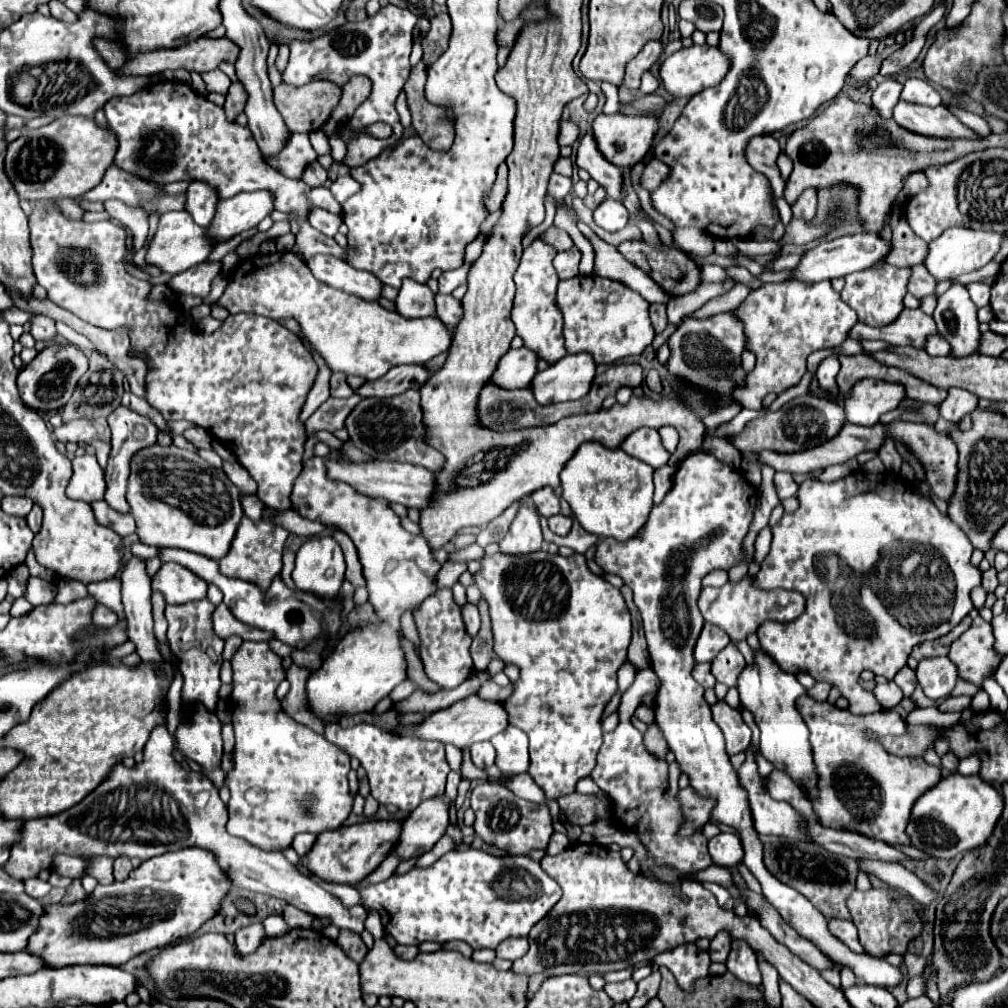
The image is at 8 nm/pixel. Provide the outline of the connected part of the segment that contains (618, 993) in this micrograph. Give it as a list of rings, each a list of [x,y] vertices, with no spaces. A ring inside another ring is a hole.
[[[626,979],[620,983],[606,983],[604,991],[612,1001],[628,1001],[636,993],[636,981]]]

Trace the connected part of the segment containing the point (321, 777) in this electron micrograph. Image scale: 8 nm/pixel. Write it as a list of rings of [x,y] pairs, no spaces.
[[[244,641],[240,649],[232,657],[232,725],[236,735],[234,745],[234,769],[228,773],[230,787],[230,819],[228,833],[266,851],[282,851],[290,847],[294,835],[298,833],[322,833],[326,829],[334,831],[344,825],[352,811],[354,797],[348,787],[348,771],[350,757],[338,745],[326,741],[322,735],[312,729],[290,719],[276,697],[276,689],[280,681],[286,679],[286,669],[282,665],[282,657],[278,657],[266,641]]]

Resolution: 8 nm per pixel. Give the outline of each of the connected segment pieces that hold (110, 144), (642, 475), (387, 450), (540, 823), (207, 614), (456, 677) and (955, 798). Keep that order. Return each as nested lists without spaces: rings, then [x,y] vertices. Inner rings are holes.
[[[66,115],[40,129],[24,129],[24,133],[8,145],[6,159],[4,159],[4,171],[6,171],[6,177],[12,181],[20,199],[28,199],[34,203],[40,199],[80,197],[100,183],[104,171],[112,165],[116,145],[118,145],[116,135],[112,131],[100,129],[90,117]]]
[[[588,441],[578,447],[570,463],[566,463],[560,473],[562,497],[568,501],[572,515],[586,531],[596,533],[598,537],[626,541],[646,523],[646,515],[654,505],[652,473],[654,469],[650,465],[626,455],[620,447],[610,449],[602,443]]]
[[[406,391],[396,397],[364,399],[346,419],[346,429],[350,433],[352,443],[364,453],[372,455],[378,461],[400,461],[422,465],[436,475],[442,471],[446,457],[426,443],[426,425],[422,419],[420,395],[418,391]]]
[[[488,781],[472,789],[470,801],[476,813],[474,831],[482,841],[496,845],[498,849],[510,855],[522,855],[522,853],[528,853],[530,849],[546,849],[548,839],[554,831],[554,821],[546,805],[528,803],[516,797],[510,789],[496,783],[488,783]]]
[[[208,599],[192,601],[184,605],[166,605],[166,621],[168,621],[168,641],[172,653],[178,657],[178,669],[184,677],[182,699],[186,703],[202,701],[210,711],[214,711],[220,689],[220,665],[222,665],[222,647],[224,641],[214,633],[212,627],[214,605]]]
[[[440,589],[424,599],[422,605],[414,611],[414,621],[420,635],[420,659],[428,677],[444,689],[458,687],[458,683],[466,681],[470,677],[470,671],[474,671],[474,663],[470,657],[472,637],[466,631],[460,607],[452,597],[452,589]]]
[[[952,773],[944,777],[938,787],[932,787],[926,795],[922,795],[922,799],[918,799],[906,831],[912,845],[930,857],[952,859],[962,851],[970,851],[986,843],[1002,815],[1002,809],[1002,793],[986,783],[980,775],[964,777],[960,773]]]

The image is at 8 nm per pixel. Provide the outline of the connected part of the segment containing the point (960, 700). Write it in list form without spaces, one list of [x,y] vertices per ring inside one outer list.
[[[946,697],[936,707],[938,711],[962,711],[970,705],[970,697]]]

